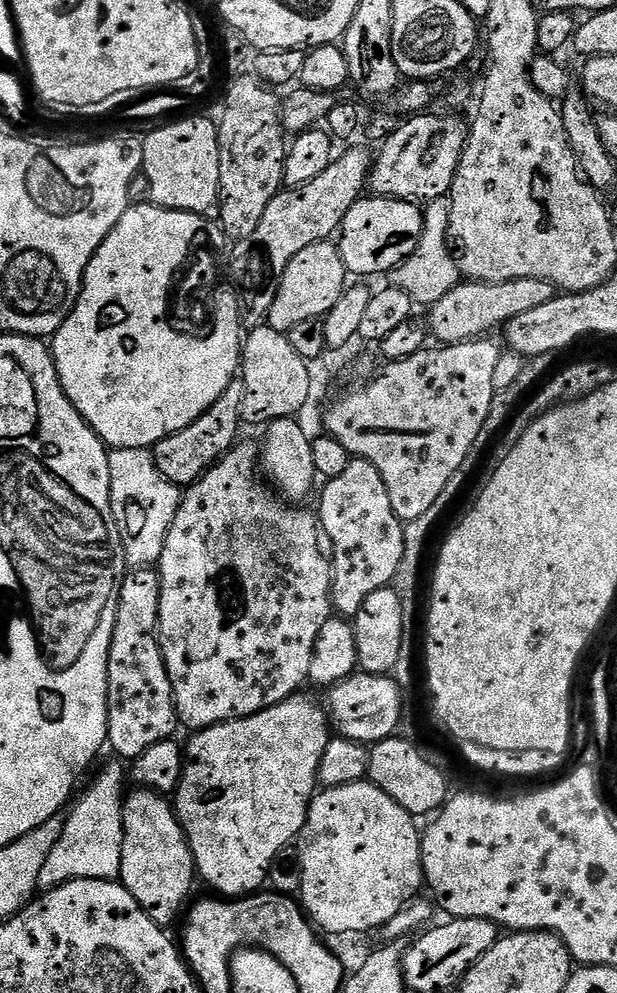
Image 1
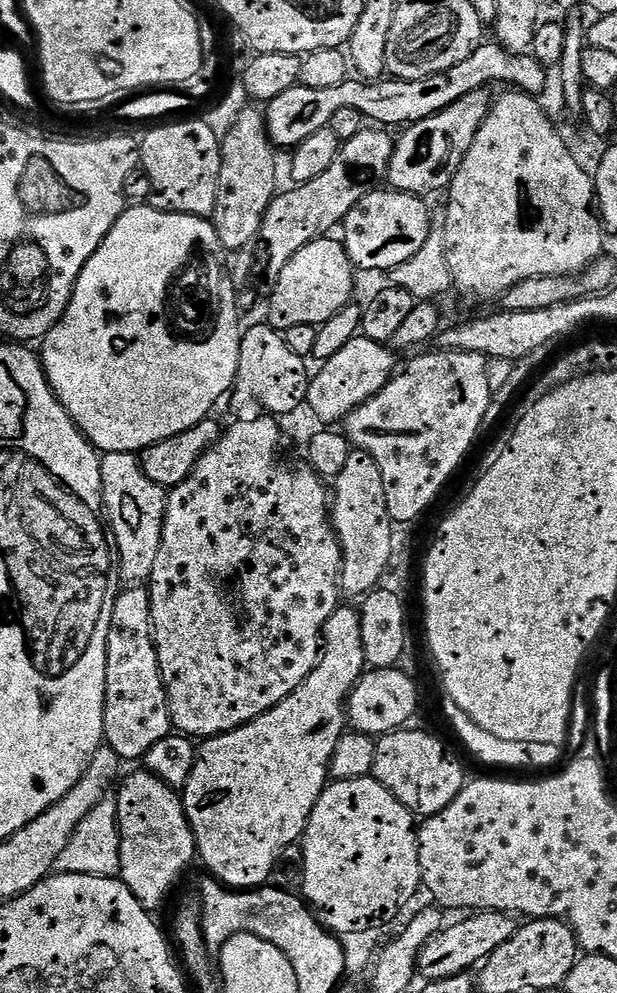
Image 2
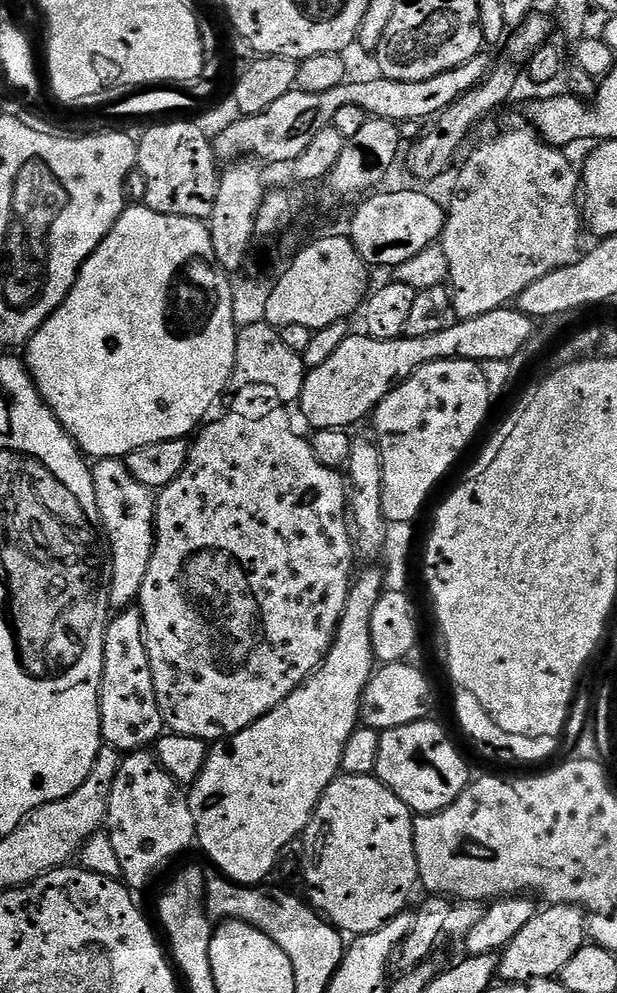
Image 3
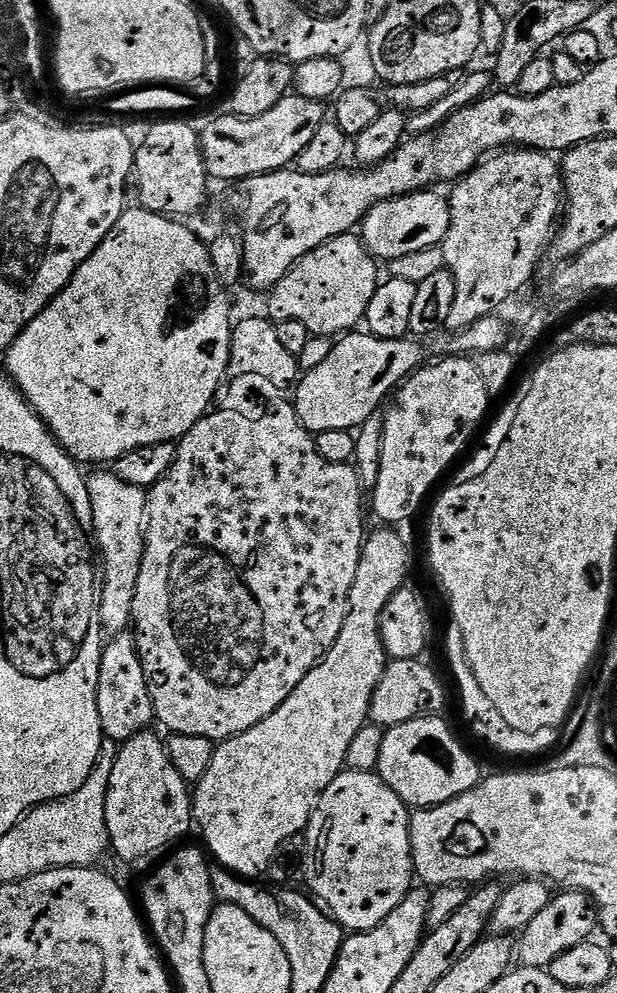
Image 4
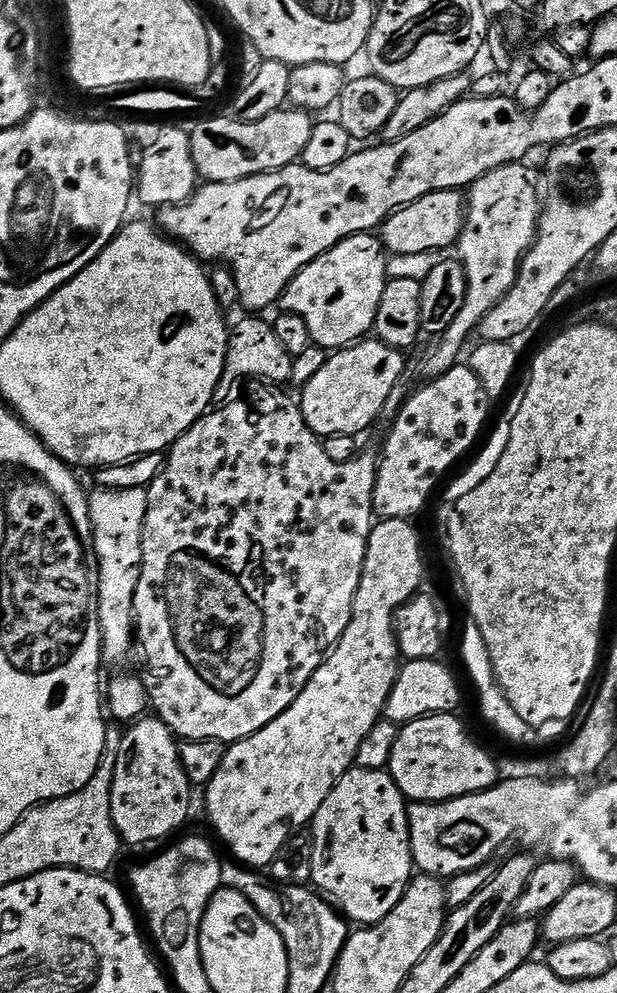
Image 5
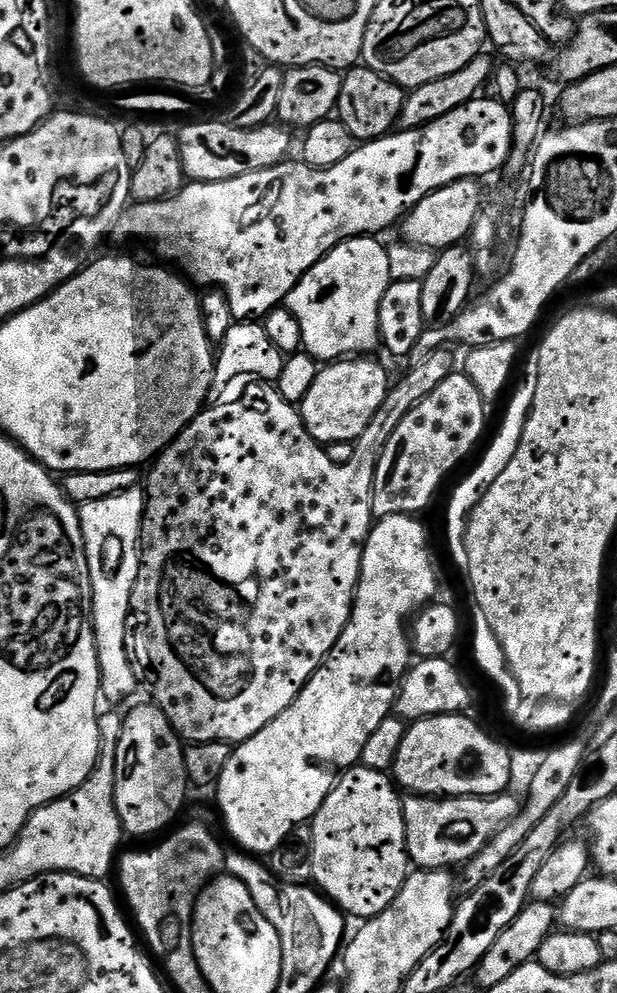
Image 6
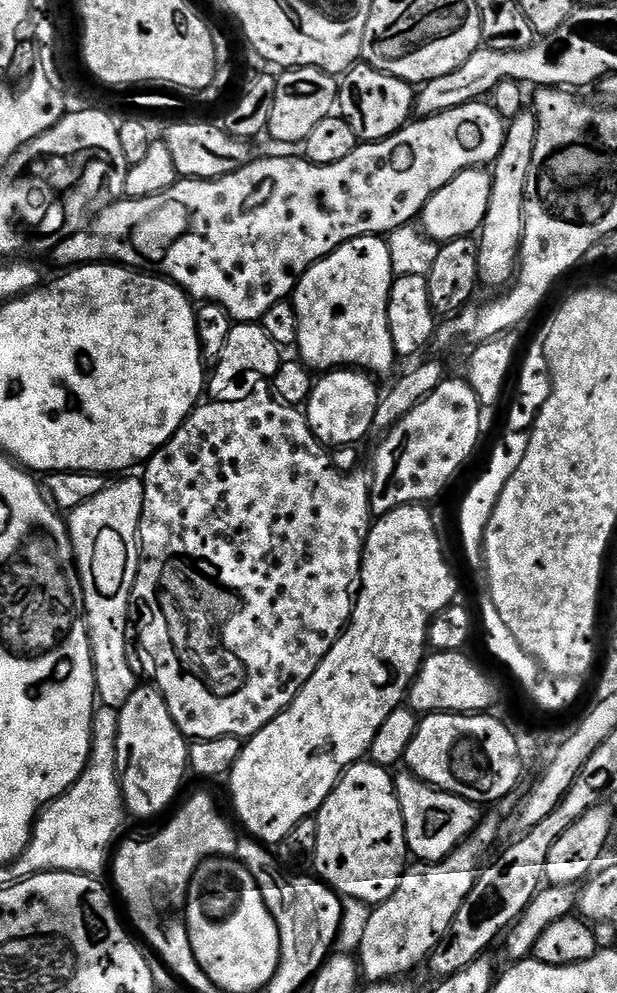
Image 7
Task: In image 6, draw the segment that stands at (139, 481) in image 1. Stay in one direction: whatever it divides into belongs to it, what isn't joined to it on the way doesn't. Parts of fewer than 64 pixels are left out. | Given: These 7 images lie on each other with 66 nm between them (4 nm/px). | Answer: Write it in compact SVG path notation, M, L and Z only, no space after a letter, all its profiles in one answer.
M137 486L110 498L91 500L78 508L90 566L92 629L98 650L100 691L112 706L120 706L116 704L136 692L137 669L130 659L130 613L134 582L140 569L140 524L144 520L145 503L145 489Z

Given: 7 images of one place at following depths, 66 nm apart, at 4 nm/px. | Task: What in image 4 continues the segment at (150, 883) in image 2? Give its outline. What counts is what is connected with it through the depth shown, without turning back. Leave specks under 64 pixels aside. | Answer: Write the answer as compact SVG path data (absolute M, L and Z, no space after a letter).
M149 730L134 738L123 741L119 745L114 770L110 778L110 786L106 794L106 830L111 851L126 863L144 860L147 856L156 856L163 848L171 849L188 831L193 831L192 798L190 785L174 770L174 762L170 762L170 754L163 739L155 736L155 731Z

